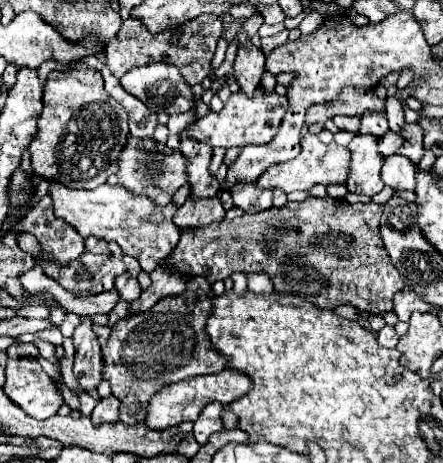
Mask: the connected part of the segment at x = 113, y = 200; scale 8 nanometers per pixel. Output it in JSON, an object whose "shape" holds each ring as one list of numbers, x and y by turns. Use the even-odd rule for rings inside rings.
{"shape":[[51,182,49,194,55,202,53,212,57,218,63,218,71,226,75,226,83,238,99,236,107,242,117,242,125,254,139,260,143,272,147,274,151,274,157,262,165,258,169,250,173,250,173,246,177,246,179,242,181,228,173,222,173,216,179,210,175,202,157,206,149,198,125,190,125,186,121,184,101,184,95,190,71,190,59,182]]}

